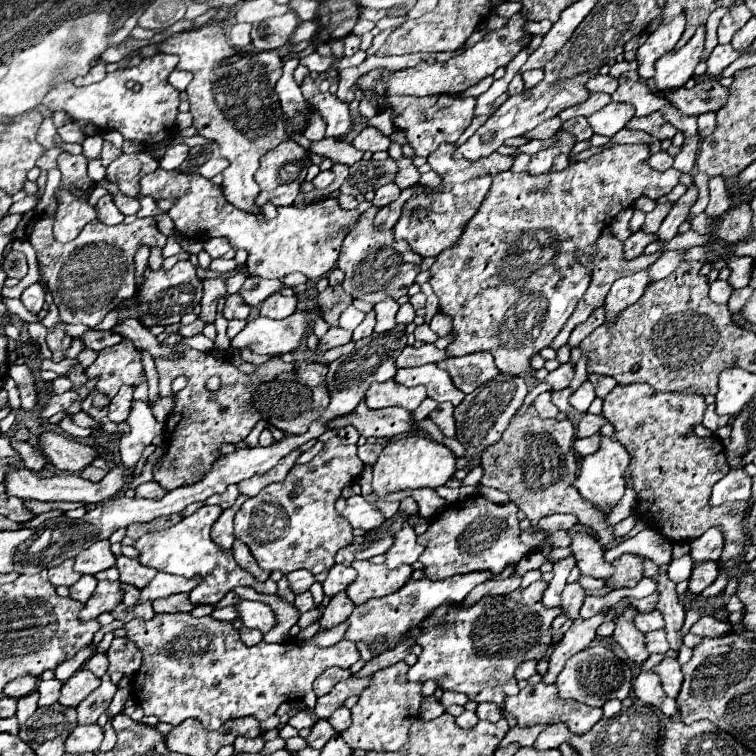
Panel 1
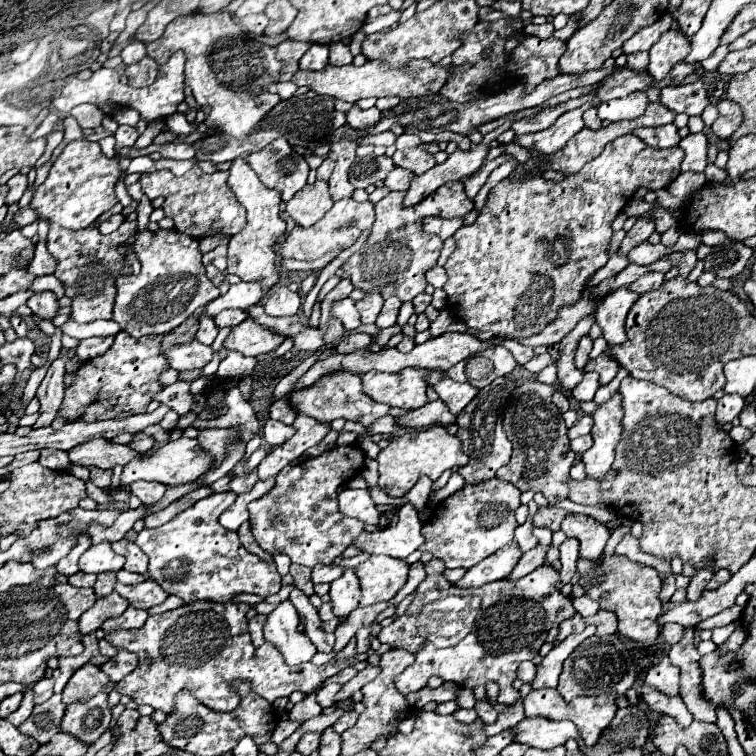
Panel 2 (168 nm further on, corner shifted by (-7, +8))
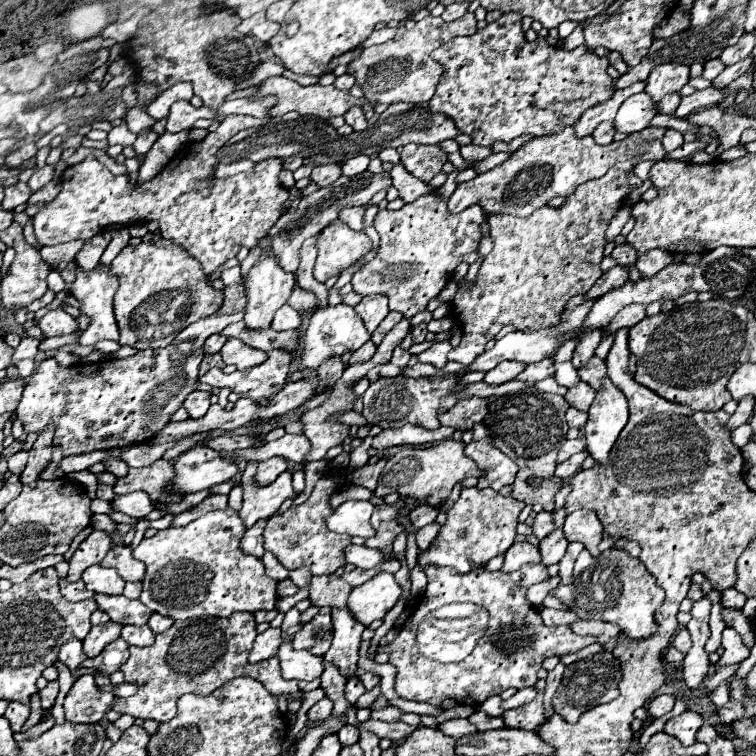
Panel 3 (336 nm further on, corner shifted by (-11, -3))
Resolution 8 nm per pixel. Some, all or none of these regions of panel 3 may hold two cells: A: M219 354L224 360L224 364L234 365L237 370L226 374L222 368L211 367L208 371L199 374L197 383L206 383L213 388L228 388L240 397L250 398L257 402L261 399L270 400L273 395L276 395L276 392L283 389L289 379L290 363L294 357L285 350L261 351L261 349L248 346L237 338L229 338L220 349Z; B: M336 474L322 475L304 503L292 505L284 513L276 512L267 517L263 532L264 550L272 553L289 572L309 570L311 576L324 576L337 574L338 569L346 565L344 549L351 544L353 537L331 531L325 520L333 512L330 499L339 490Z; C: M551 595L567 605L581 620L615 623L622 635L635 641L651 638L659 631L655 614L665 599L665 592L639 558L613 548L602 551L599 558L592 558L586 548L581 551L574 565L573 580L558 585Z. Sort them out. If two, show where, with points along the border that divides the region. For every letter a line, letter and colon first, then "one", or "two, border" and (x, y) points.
A: two, border (268, 352), (267, 358), (263, 362), (237, 370)
B: one
C: one

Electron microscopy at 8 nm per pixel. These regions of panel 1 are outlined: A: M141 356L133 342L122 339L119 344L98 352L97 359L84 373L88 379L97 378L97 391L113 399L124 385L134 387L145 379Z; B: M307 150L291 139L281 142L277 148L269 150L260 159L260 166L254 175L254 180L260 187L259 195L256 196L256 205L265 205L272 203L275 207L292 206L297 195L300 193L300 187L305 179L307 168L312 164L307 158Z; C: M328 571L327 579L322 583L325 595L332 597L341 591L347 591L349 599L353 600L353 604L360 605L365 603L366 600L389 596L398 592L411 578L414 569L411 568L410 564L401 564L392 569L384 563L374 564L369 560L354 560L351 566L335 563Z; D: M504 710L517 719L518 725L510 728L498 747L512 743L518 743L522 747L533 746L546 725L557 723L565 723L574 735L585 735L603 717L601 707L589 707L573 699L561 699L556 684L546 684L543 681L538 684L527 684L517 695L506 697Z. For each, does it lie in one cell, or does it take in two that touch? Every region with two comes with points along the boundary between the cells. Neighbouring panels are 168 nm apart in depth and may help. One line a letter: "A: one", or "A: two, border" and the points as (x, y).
A: one
B: one
C: two, border (350, 566), (355, 570), (356, 575), (354, 580), (345, 588), (346, 590)
D: two, border (546, 724), (532, 725), (518, 725)

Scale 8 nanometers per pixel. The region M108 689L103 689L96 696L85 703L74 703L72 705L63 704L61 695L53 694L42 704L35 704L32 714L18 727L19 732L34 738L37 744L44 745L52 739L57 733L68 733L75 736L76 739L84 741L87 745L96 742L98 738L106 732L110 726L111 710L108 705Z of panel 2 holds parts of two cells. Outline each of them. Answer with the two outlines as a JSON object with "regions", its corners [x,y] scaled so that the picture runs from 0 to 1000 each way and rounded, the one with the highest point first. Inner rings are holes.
{"regions":[[[[136,911],[112,930],[87,933],[78,968],[95,971],[115,985],[127,981],[146,960],[143,911]]],[[[70,918],[56,931],[46,931],[42,944],[24,962],[25,968],[45,976],[49,984],[58,985],[78,970],[79,951],[85,947],[87,933],[81,919]]]]}

